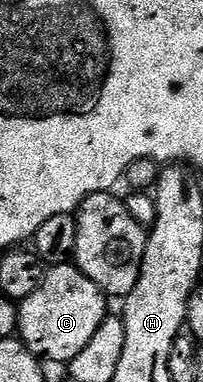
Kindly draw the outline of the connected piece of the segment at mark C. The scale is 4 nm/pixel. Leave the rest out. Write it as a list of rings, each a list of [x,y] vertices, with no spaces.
[[[77,265],[49,266],[41,287],[31,292],[29,298],[20,299],[17,325],[20,341],[46,363],[68,364],[99,332],[99,324],[107,316],[105,302],[107,295]]]

